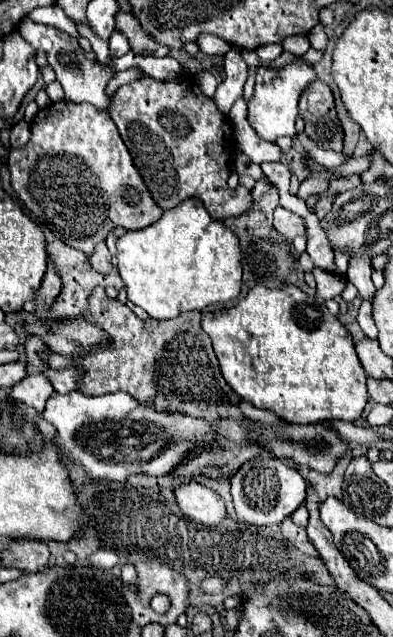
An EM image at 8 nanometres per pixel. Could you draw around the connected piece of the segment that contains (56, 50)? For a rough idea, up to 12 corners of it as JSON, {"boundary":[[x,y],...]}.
{"boundary":[[31,21],[19,33],[47,55],[65,101],[107,111],[115,69],[71,35]]}

